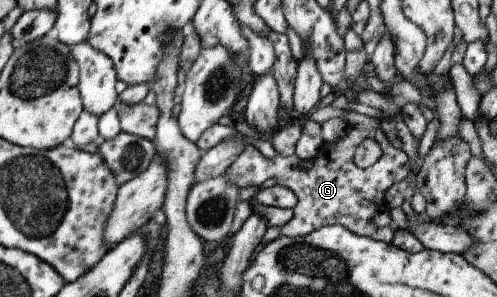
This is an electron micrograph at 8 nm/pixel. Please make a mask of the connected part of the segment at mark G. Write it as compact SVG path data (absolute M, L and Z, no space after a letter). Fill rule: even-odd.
M350 129L347 135L339 138L335 144L329 146L323 145L320 155L312 159L312 165L308 171L302 171L299 165L300 159L291 155L289 157L281 157L275 154L272 159L265 158L254 146L247 144L239 153L238 156L227 167L223 175L228 184L238 187L249 187L251 185L260 186L265 179L275 179L280 186L285 186L290 189L296 197L295 205L292 207L291 219L285 225L280 227L279 237L294 238L295 236L304 236L309 232L315 231L323 226L332 226L335 224L342 225L356 236L366 237L376 242L392 243L393 227L377 228L372 223L372 217L379 211L387 209L387 203L384 201L384 193L387 188L390 188L395 182L400 182L408 175L410 167L408 166L408 157L396 147L393 147L384 132L374 129L352 130ZM362 140L375 140L381 148L379 159L369 167L361 169L352 163L352 155L355 148Z

